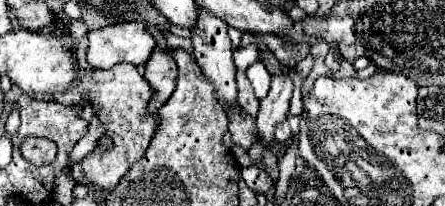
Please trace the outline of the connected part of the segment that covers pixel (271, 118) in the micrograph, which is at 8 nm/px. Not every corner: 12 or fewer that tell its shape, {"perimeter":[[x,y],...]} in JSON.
{"perimeter":[[272,76],[256,116],[260,142],[272,146],[274,128],[288,116],[294,84]]}

